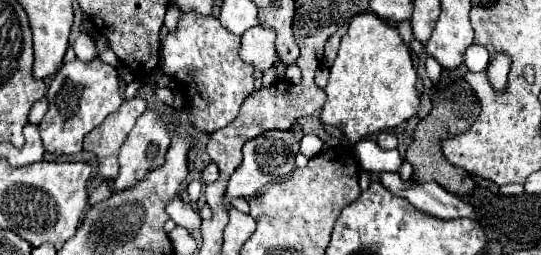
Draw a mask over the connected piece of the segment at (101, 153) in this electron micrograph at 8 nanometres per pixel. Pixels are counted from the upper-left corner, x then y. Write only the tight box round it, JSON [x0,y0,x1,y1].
[84,96,148,187]

